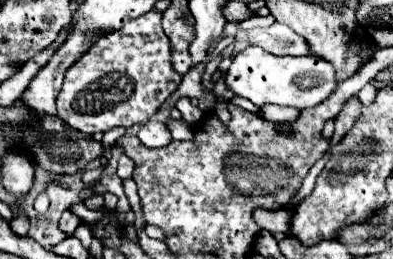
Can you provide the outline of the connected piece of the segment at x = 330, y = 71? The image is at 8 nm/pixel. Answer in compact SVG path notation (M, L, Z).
M246 47L232 59L232 65L226 73L226 85L240 97L250 99L254 105L286 105L286 107L314 107L320 101L328 99L338 81L334 67L314 55L308 57L272 57L260 47Z

